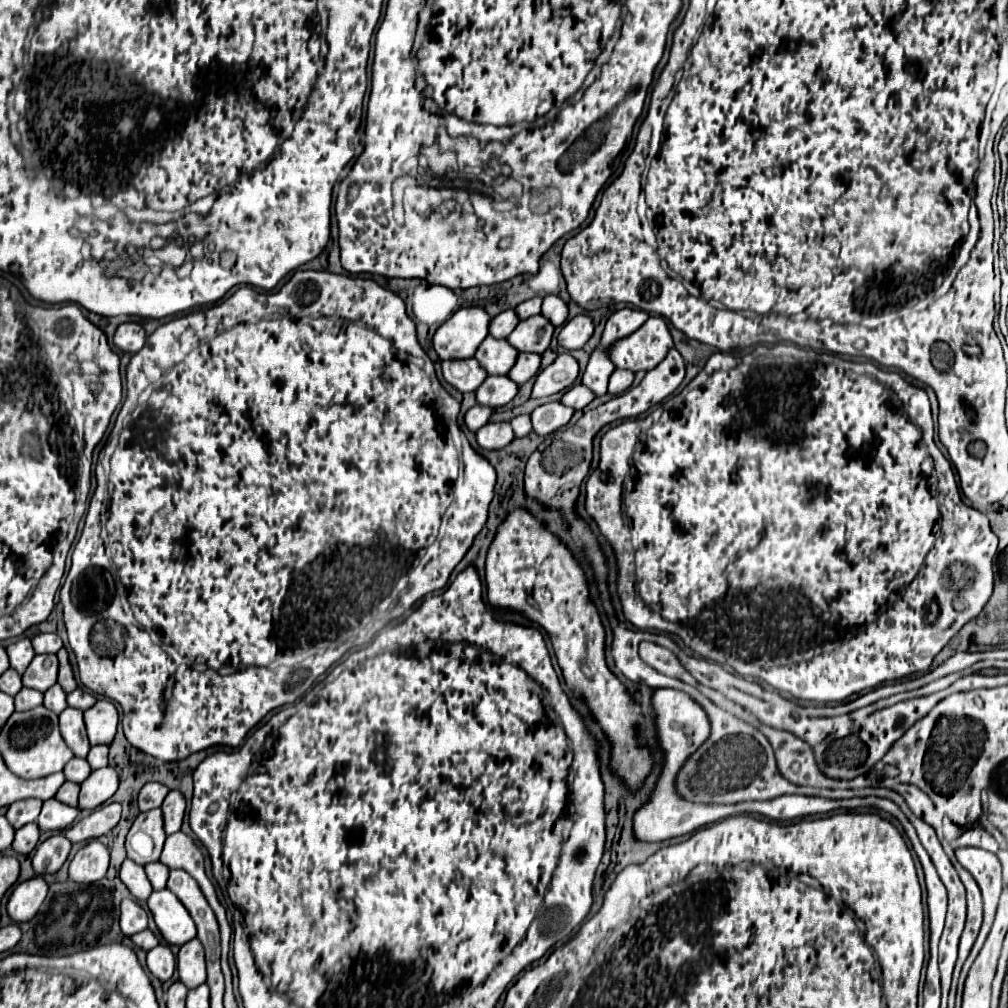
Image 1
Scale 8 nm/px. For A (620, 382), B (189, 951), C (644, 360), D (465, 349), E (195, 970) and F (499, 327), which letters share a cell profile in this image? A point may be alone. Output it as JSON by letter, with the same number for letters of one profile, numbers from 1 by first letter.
{"A":1,"B":2,"C":3,"D":4,"E":2,"F":5}

